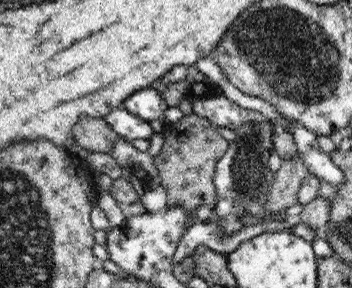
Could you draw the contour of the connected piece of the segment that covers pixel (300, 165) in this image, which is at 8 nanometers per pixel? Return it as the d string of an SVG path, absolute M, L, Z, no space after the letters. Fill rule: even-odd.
M300 153L284 160L280 170L275 174L266 209L272 213L278 213L283 208L296 204L298 191L310 174L312 174L311 170L304 163L304 158Z

